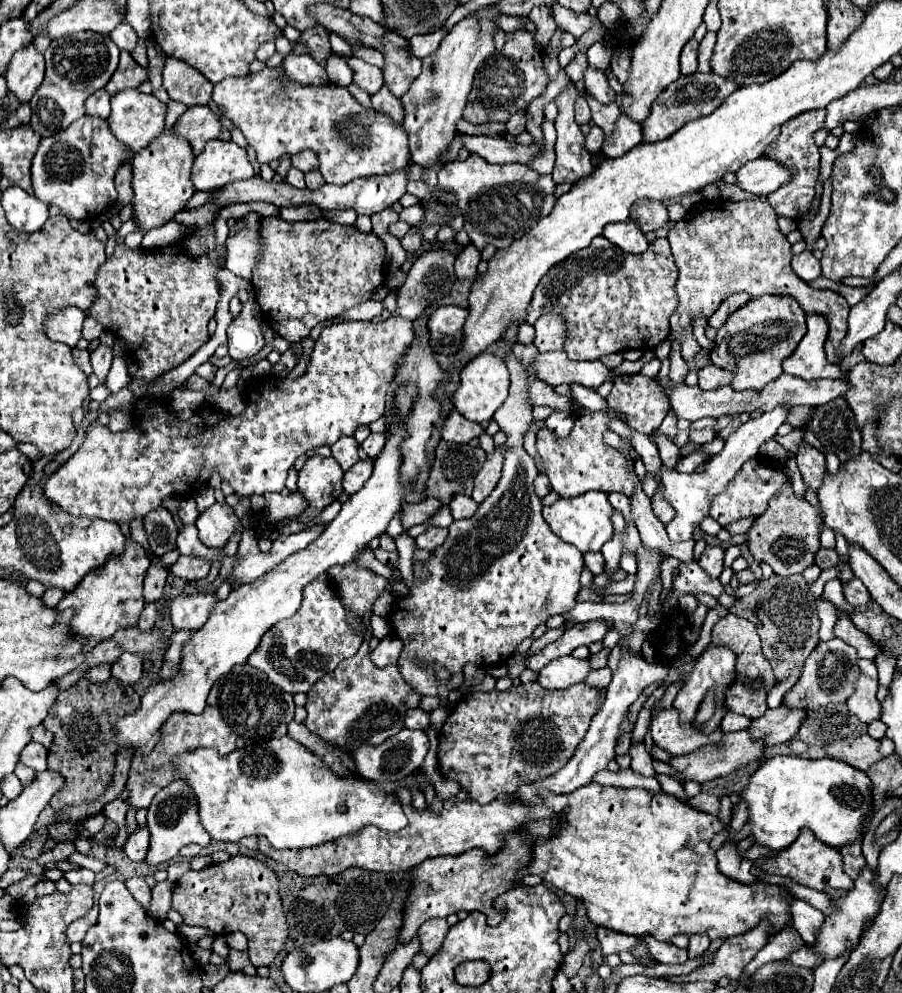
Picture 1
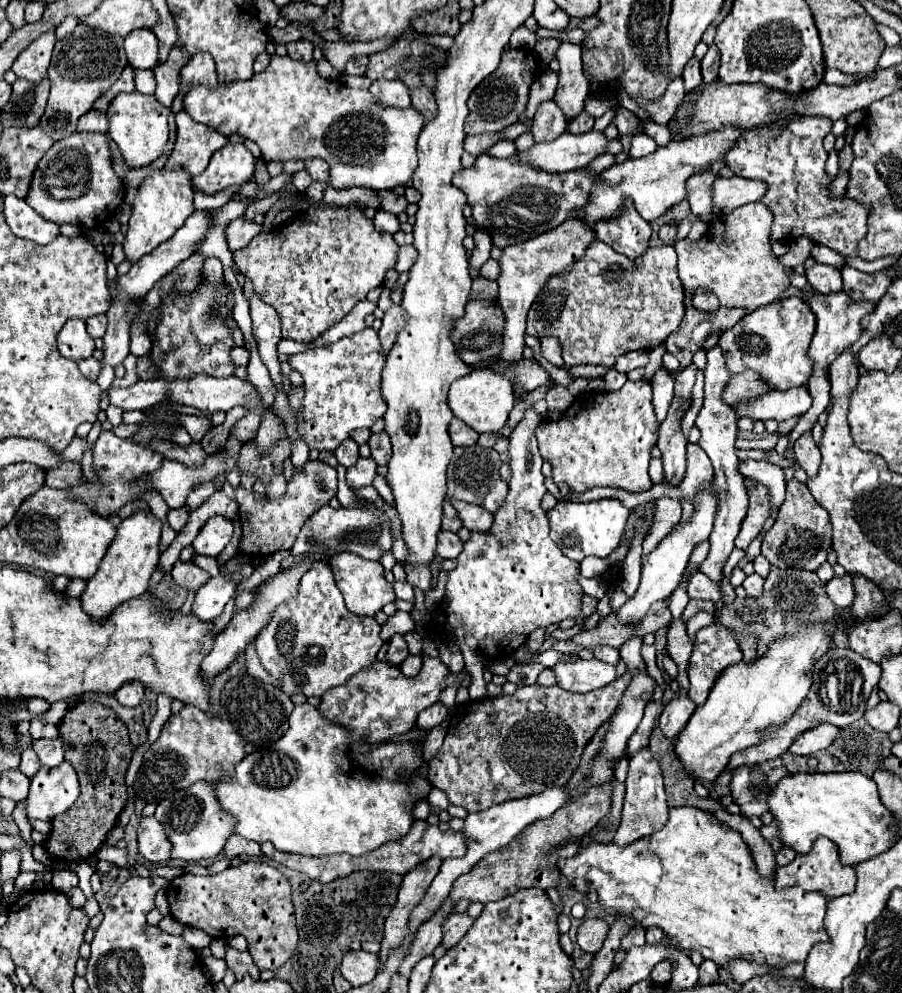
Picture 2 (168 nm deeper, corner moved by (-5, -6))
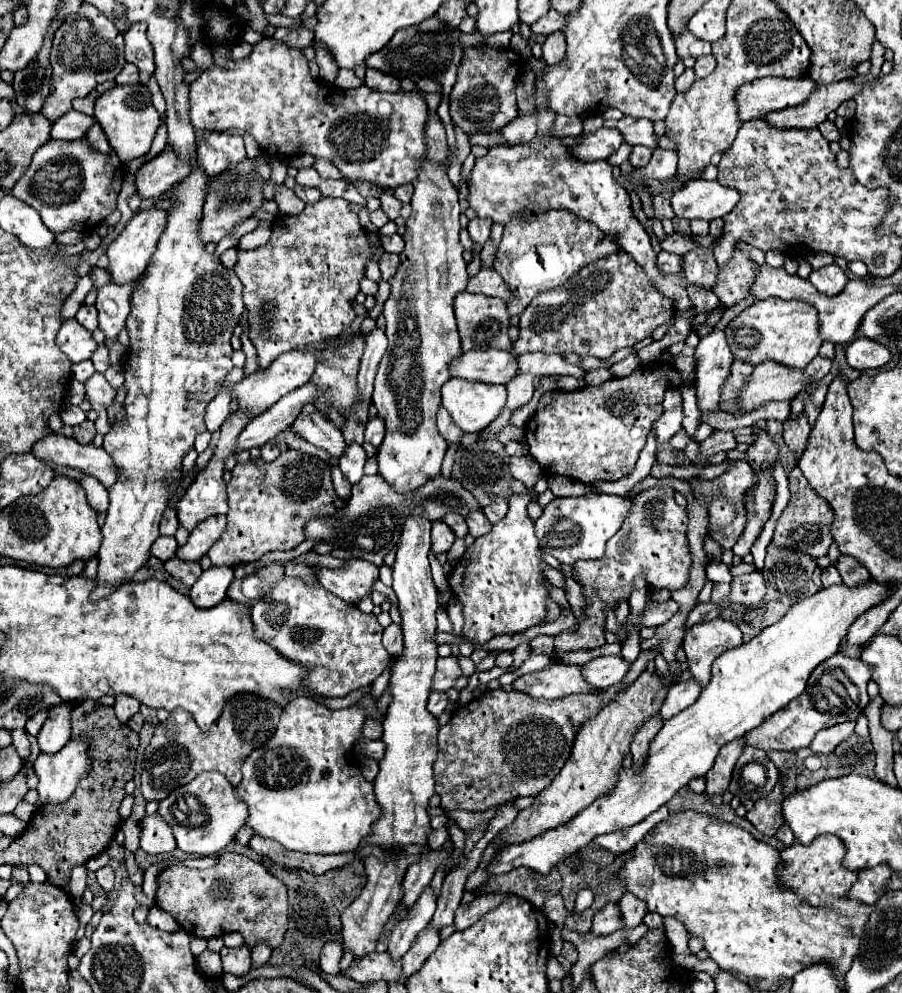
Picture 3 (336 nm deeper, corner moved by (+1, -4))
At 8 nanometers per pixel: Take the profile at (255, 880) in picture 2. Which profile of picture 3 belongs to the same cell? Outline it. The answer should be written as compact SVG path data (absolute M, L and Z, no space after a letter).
M224 852L208 870L166 866L158 874L156 906L172 914L190 936L208 940L228 932L240 932L248 948L256 942L268 942L276 948L282 944L288 928L288 896L284 882L272 876L260 862L236 852Z

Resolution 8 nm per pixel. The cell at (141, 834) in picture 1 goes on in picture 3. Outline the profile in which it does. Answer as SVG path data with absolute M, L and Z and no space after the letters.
M160 814L146 816L140 822L142 834L140 834L140 848L148 854L164 854L172 852L176 848L176 840L172 834L172 828L160 818Z

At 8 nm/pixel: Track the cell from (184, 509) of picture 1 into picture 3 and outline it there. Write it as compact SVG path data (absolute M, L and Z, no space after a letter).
M168 508L164 512L162 522L160 522L160 534L162 536L172 536L176 532L176 528L178 528L178 516L176 516L176 512L172 508Z

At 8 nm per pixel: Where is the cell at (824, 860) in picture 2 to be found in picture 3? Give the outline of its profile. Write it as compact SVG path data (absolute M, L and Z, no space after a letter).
M816 836L812 844L792 844L782 852L782 872L780 882L784 882L786 888L792 888L802 900L810 902L812 906L830 906L836 898L846 898L852 884L858 880L856 872L850 872L842 866L846 854L844 842L836 836Z

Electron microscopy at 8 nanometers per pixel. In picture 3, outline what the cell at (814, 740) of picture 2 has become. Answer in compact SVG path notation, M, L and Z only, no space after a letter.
M842 722L842 724L836 724L832 728L820 730L816 734L816 738L812 740L810 748L816 754L830 754L840 742L848 740L854 734L854 726L856 726L856 722Z

